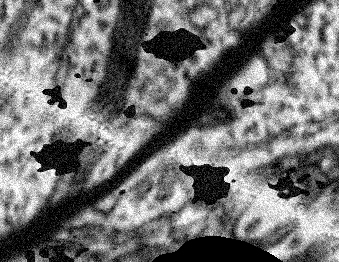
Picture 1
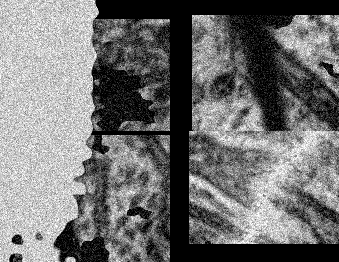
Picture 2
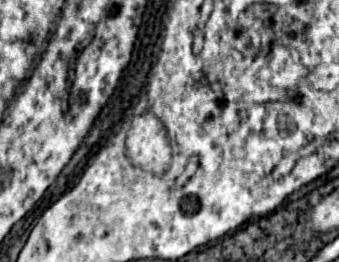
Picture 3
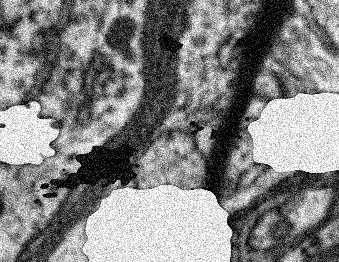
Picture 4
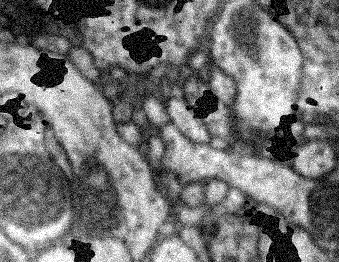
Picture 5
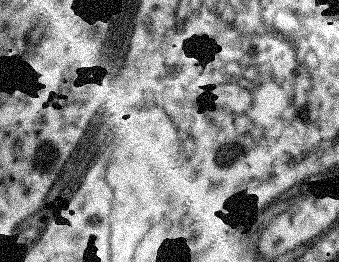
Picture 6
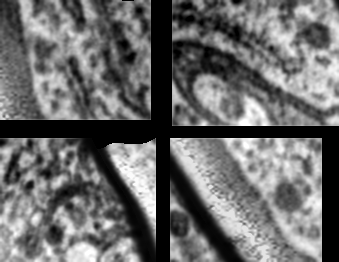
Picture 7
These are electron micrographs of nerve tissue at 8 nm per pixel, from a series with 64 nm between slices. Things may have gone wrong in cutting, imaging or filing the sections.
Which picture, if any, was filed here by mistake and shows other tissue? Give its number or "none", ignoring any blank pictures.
5

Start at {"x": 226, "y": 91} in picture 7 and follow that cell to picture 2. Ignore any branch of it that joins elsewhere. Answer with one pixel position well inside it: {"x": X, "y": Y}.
{"x": 284, "y": 230}

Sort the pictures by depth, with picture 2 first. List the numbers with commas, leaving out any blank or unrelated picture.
2, 1, 6, 7, 4, 3

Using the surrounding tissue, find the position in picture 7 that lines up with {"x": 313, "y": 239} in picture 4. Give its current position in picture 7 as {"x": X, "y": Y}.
{"x": 199, "y": 118}

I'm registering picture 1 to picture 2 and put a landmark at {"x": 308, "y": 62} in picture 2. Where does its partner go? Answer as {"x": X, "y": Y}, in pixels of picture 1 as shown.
{"x": 43, "y": 186}

